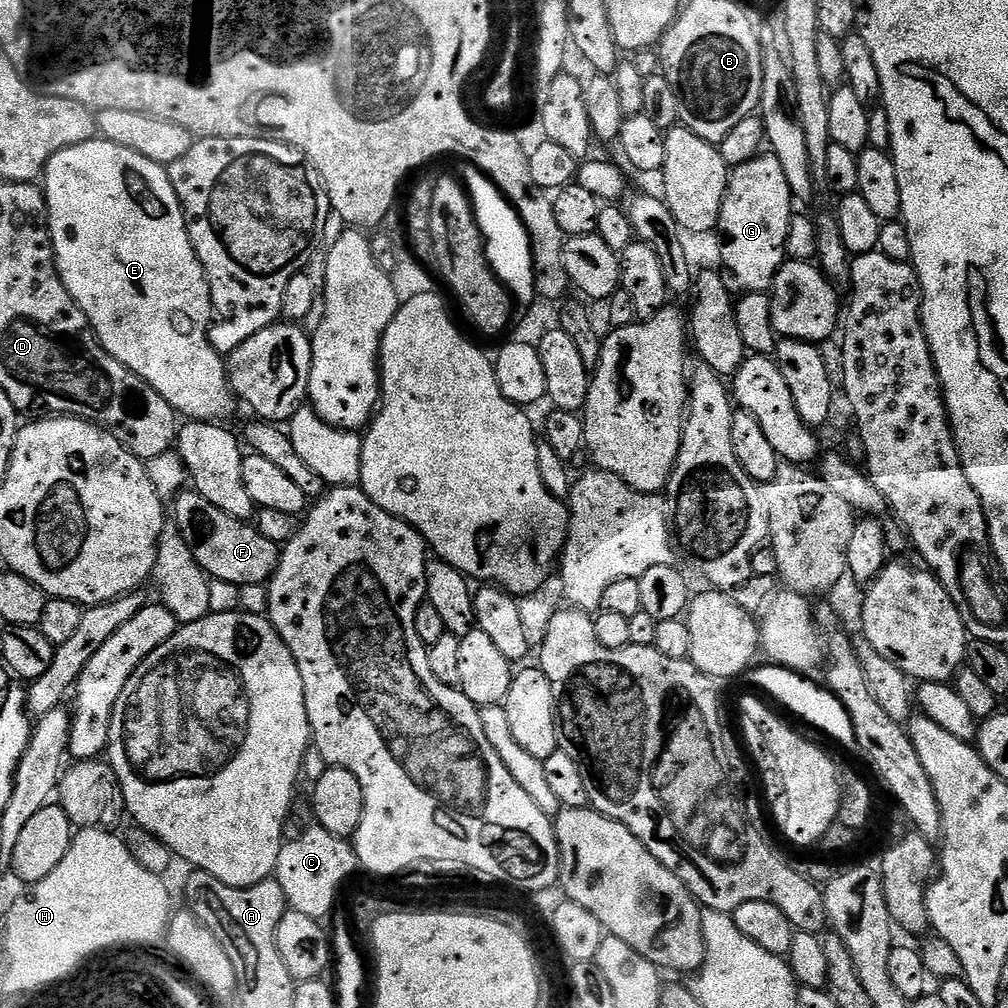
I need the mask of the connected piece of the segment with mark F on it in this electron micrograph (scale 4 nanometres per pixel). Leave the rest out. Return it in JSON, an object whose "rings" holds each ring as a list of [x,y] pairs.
{"rings":[[[184,490],[175,497],[174,503],[171,505],[170,512],[176,515],[174,526],[180,531],[180,537],[186,542],[186,546],[190,546],[190,554],[194,554],[194,558],[198,562],[198,566],[203,572],[208,573],[213,581],[221,580],[224,584],[236,584],[235,586],[243,586],[246,584],[262,584],[267,585],[273,574],[276,573],[276,563],[280,560],[280,548],[274,542],[270,542],[270,538],[262,538],[262,534],[255,526],[247,520],[239,520],[230,514],[226,514],[226,510],[218,510],[218,506],[214,506],[214,502],[206,502],[206,498],[202,498],[202,494],[198,494],[195,490]]]}

